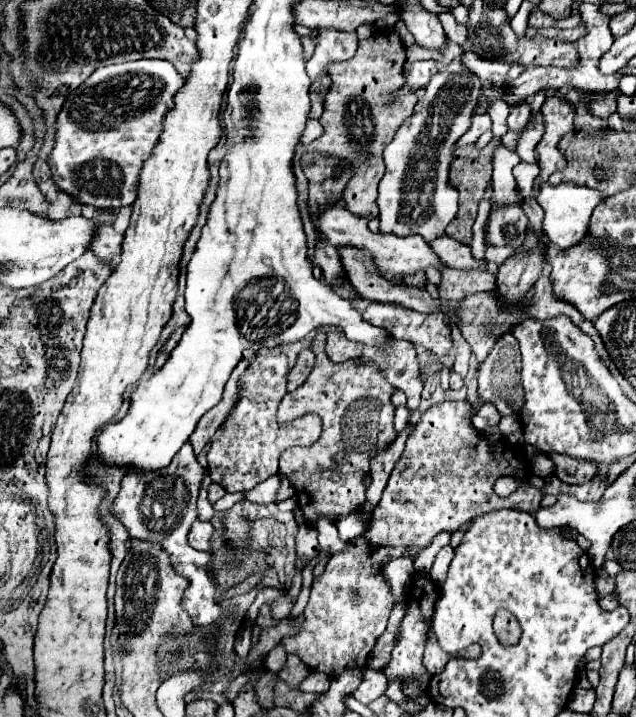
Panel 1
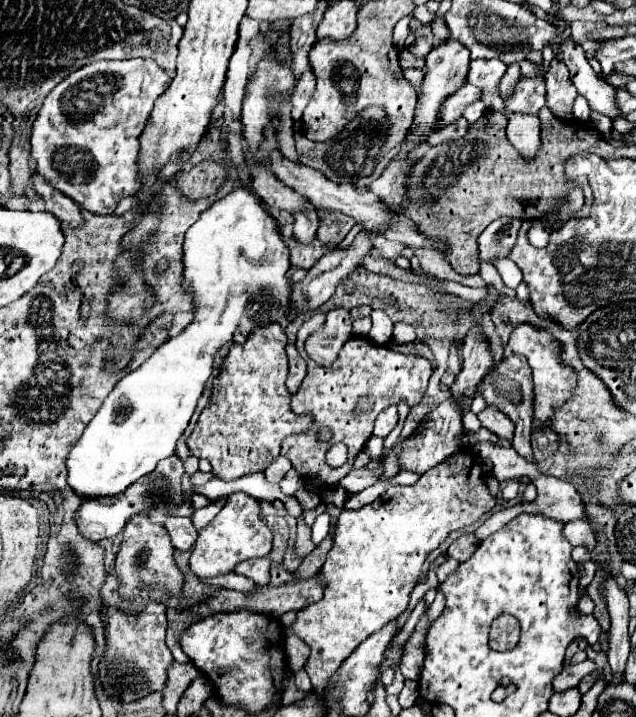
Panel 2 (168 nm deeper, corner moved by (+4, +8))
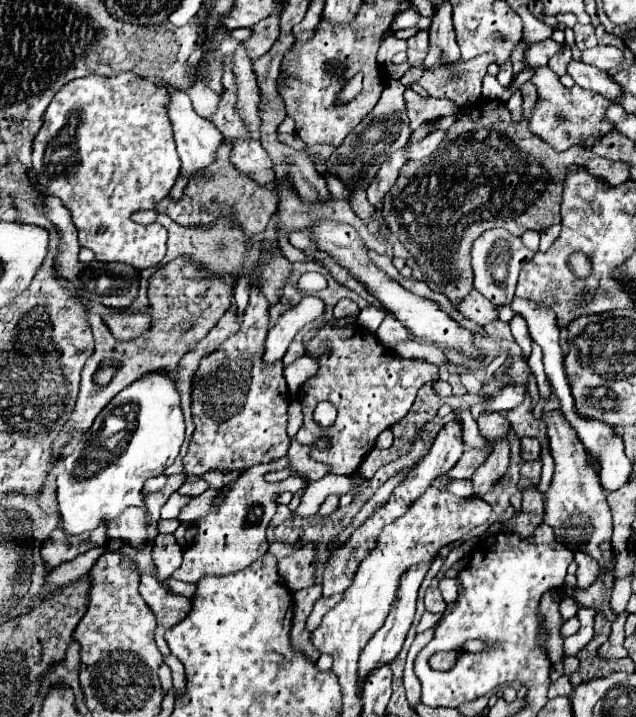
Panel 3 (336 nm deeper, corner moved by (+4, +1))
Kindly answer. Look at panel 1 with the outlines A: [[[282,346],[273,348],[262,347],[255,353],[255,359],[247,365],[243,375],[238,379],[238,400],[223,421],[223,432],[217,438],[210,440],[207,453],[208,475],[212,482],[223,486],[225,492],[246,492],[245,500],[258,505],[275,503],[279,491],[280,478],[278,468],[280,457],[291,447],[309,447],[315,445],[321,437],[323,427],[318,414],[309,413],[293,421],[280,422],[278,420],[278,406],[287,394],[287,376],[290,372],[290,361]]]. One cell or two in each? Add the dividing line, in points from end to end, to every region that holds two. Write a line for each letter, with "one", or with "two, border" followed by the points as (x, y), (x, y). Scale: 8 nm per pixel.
A: two, border (277, 474), (275, 473), (259, 481), (246, 492)

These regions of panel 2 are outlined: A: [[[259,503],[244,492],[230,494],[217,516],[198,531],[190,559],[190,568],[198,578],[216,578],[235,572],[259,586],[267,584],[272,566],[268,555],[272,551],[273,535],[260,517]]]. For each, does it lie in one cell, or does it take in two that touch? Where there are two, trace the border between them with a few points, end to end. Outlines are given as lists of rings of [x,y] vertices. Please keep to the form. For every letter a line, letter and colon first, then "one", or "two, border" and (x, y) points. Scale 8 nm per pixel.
A: two, border (267, 556), (264, 555), (241, 561), (233, 569), (234, 571)

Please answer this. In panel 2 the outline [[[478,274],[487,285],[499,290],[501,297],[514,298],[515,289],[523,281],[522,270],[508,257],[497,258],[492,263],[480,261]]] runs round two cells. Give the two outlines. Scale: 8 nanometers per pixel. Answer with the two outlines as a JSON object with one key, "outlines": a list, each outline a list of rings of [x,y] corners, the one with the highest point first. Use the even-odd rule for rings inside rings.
{"outlines":[[[[508,257],[497,258],[492,261],[506,287],[515,290],[523,281],[522,270]]],[[[480,261],[479,266],[480,269],[477,273],[481,276],[481,278],[483,278],[487,285],[491,284],[492,286],[495,286],[495,288],[499,290],[501,297],[514,298],[516,296],[515,290],[506,287],[506,285],[503,283],[500,274],[492,263]]]]}

